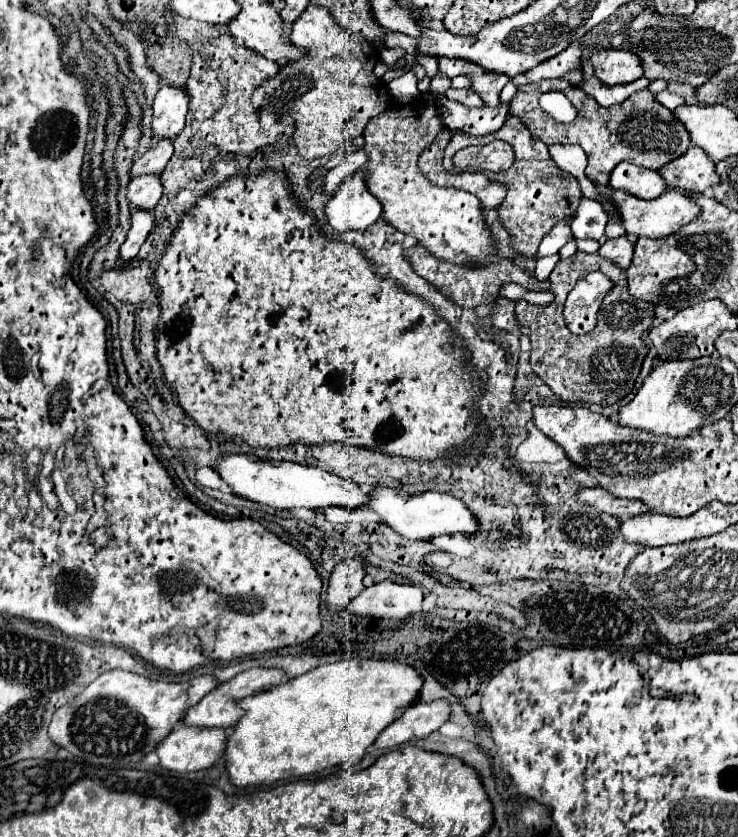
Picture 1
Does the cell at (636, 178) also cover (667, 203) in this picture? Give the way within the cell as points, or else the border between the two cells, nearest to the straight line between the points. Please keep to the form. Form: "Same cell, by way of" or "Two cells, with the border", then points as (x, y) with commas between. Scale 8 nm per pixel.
Two cells, with the border (609, 185), (612, 188), (623, 190), (636, 198), (643, 198), (644, 200), (658, 198), (668, 188)

